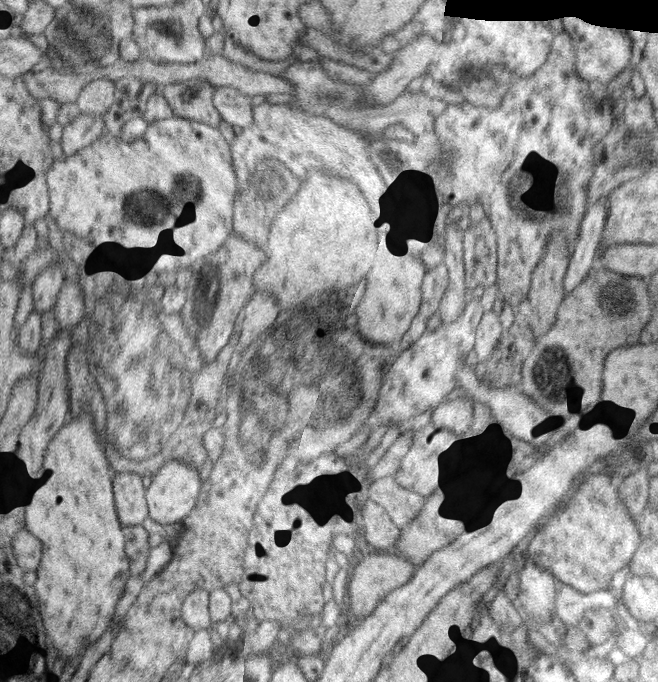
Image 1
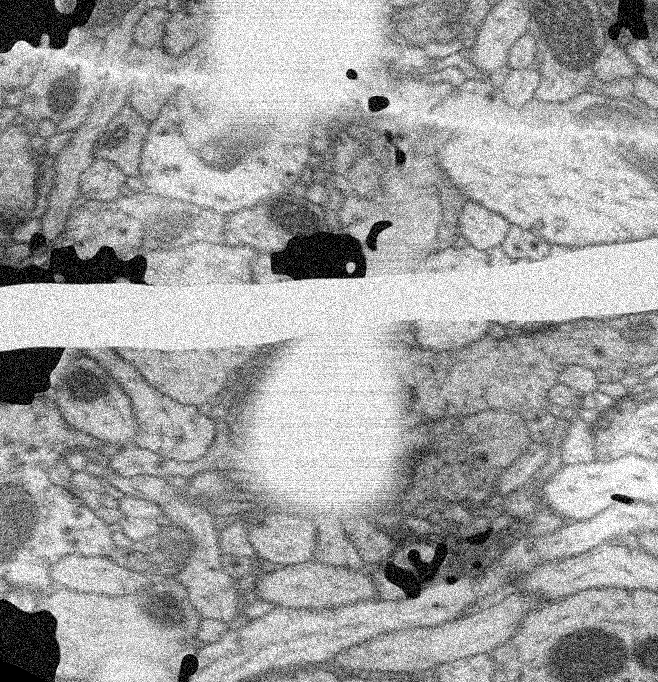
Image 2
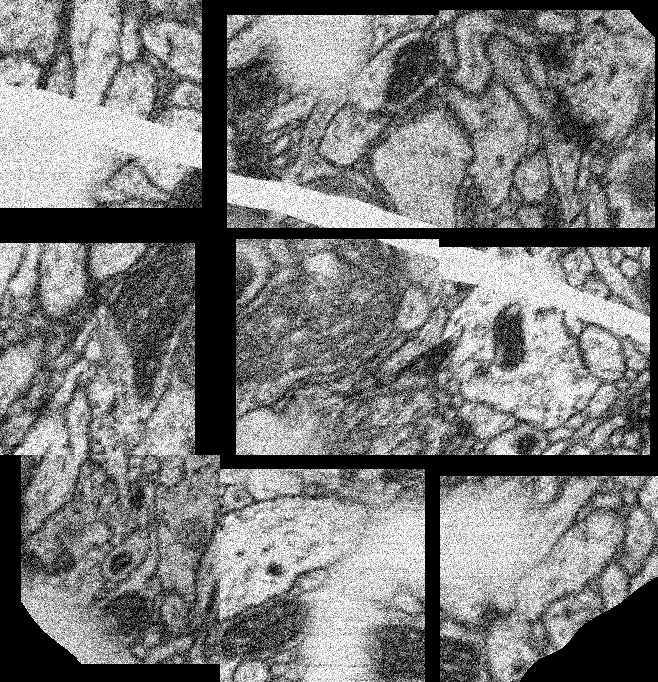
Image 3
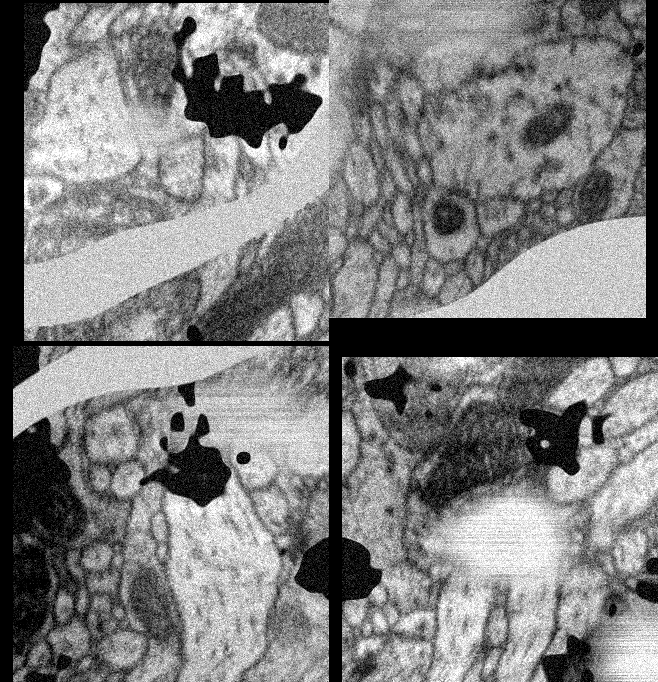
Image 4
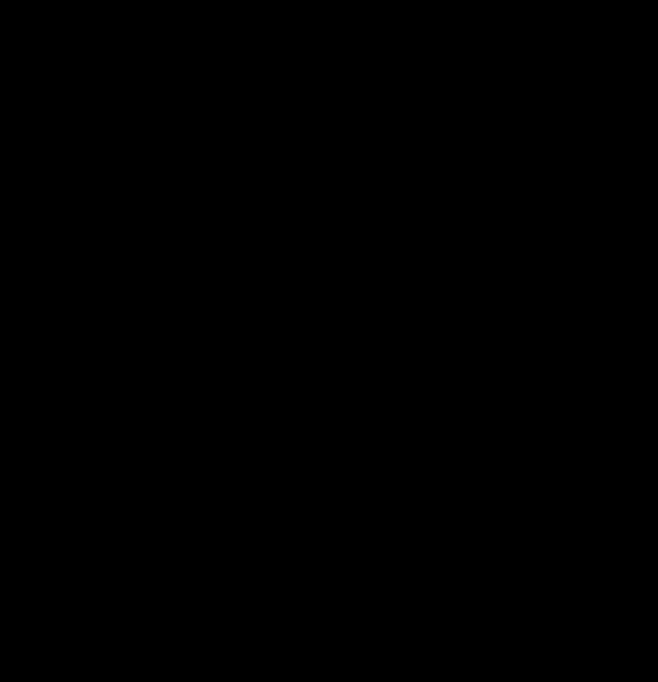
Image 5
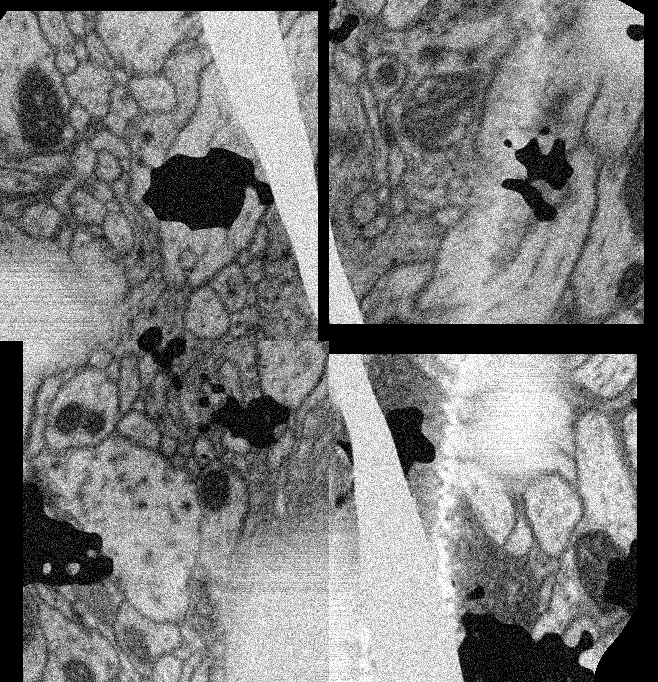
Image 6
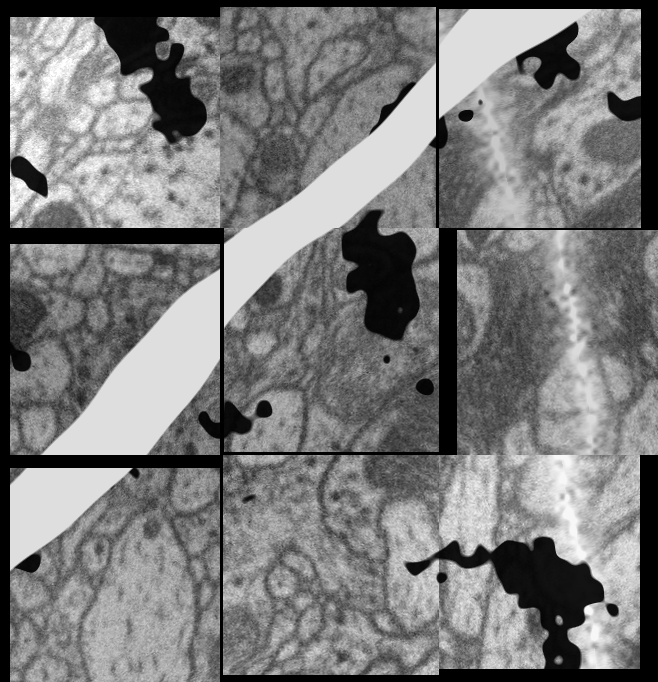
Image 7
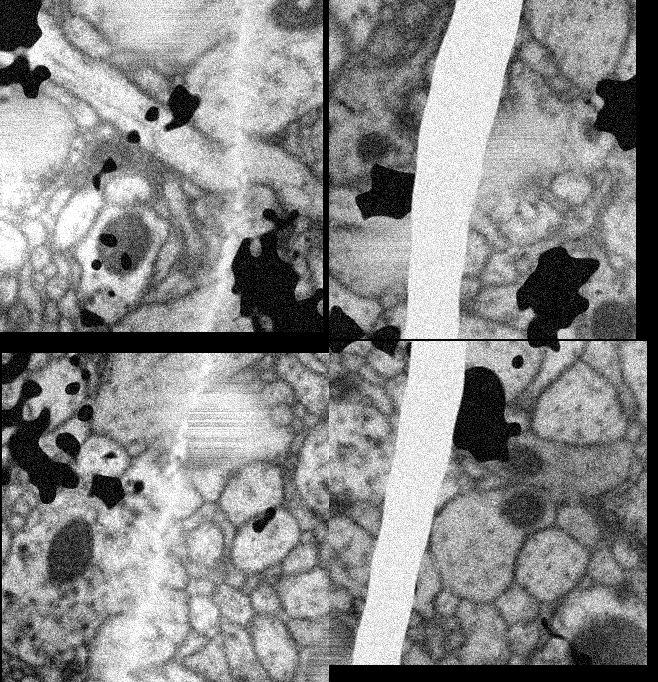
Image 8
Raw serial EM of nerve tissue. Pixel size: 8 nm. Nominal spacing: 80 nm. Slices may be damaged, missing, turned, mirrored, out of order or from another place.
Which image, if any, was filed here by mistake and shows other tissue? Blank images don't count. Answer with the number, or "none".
8

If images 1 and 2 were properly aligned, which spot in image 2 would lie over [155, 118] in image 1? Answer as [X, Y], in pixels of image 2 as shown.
[160, 101]

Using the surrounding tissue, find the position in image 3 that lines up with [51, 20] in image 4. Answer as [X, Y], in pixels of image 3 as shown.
[515, 121]

